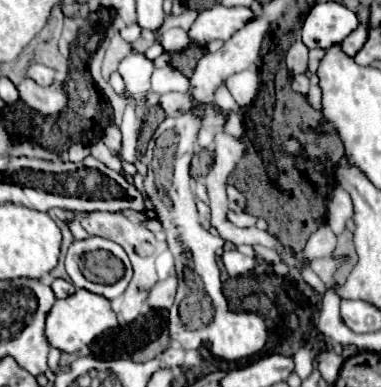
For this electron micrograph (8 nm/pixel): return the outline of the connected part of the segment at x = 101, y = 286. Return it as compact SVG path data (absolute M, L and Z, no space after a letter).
M95 235L87 237L83 241L73 241L71 243L71 247L67 251L67 257L65 257L65 269L67 269L67 275L71 277L75 287L87 289L91 293L99 293L107 299L119 297L127 289L127 285L131 281L131 275L133 275L129 257L123 251L123 247L117 245L111 239L95 237Z

